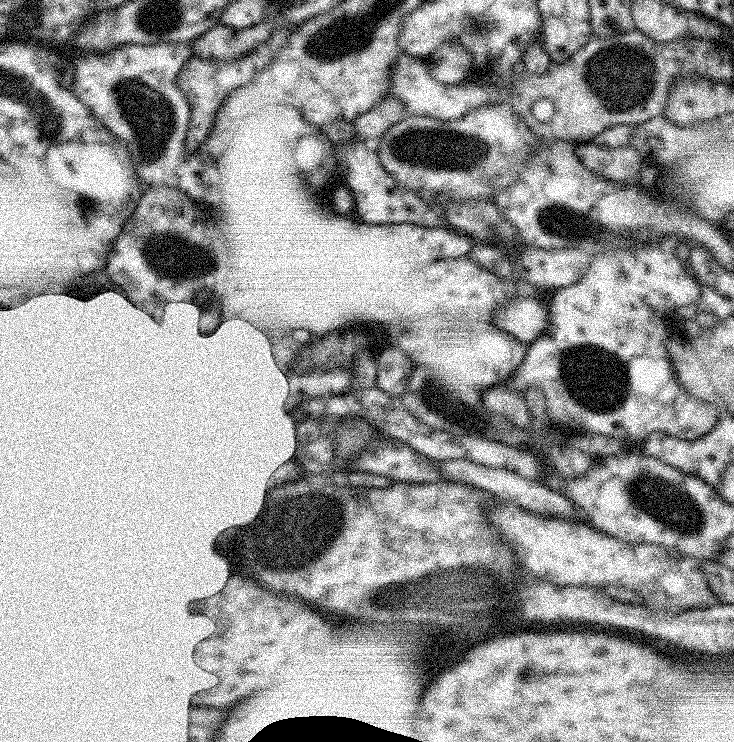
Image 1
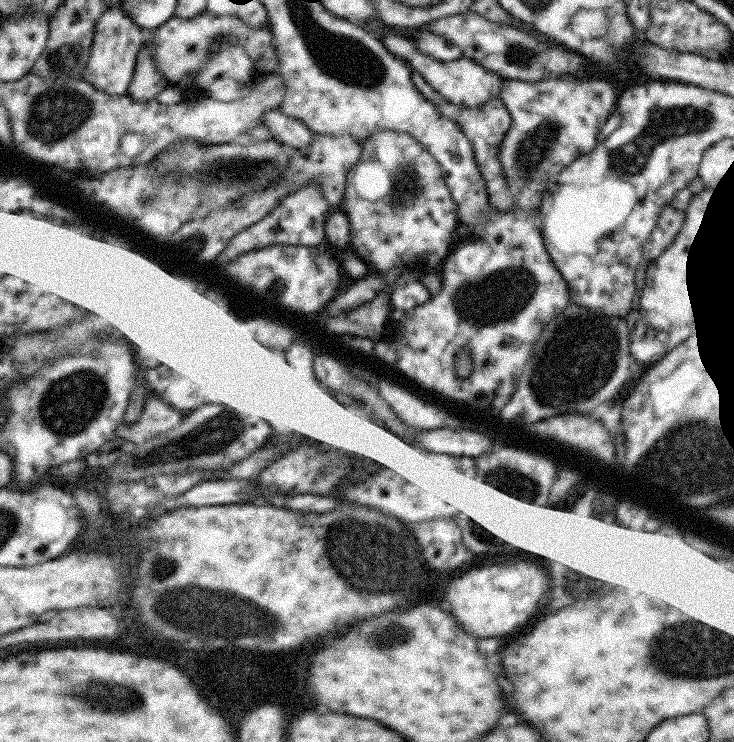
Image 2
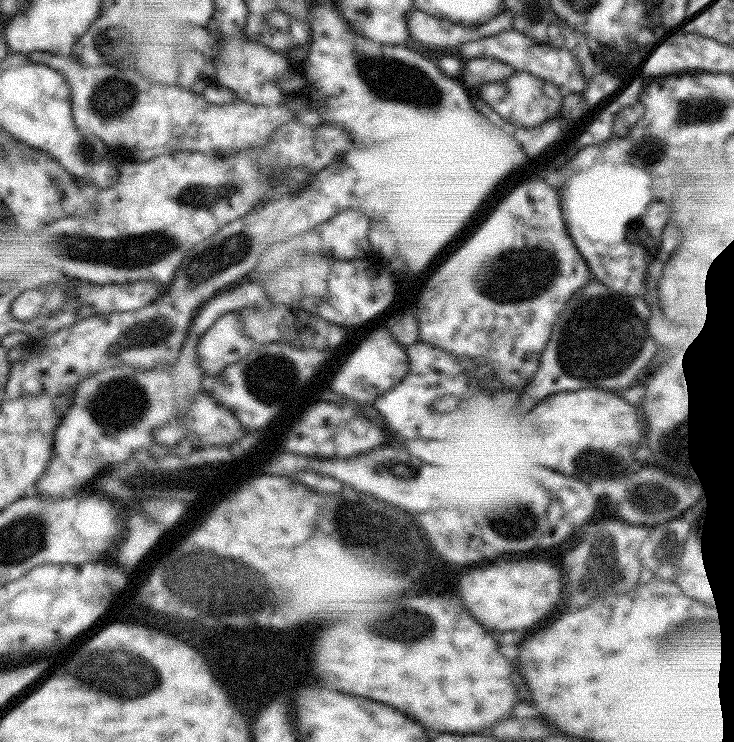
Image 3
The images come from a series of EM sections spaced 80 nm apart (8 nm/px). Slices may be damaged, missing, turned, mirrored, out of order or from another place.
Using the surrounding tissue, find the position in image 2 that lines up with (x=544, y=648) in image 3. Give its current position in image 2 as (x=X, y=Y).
(x=520, y=655)

